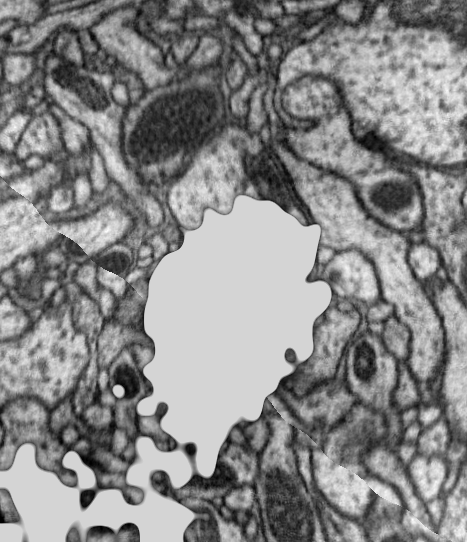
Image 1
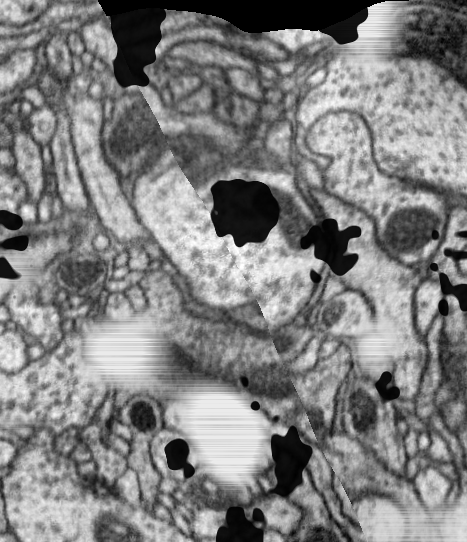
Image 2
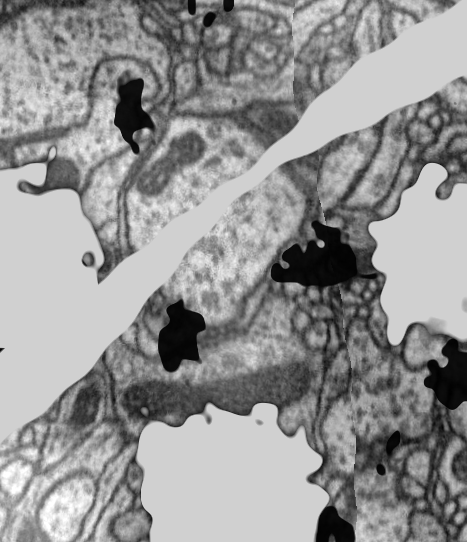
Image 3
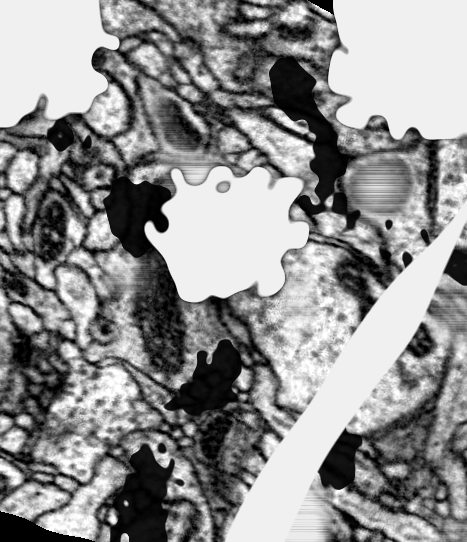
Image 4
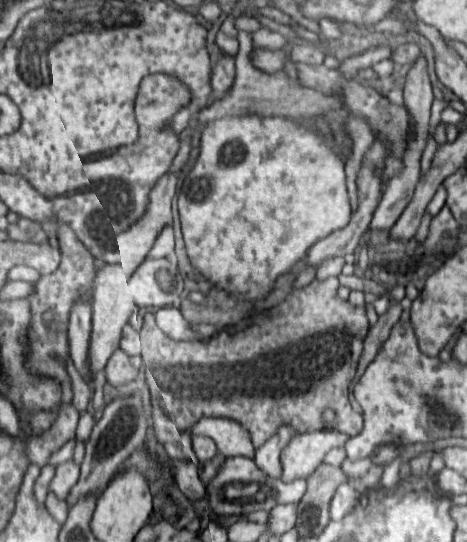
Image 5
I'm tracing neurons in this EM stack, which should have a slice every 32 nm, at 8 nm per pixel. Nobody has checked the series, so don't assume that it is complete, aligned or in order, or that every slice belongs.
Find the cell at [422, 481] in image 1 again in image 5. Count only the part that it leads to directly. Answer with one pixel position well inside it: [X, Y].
[68, 474]

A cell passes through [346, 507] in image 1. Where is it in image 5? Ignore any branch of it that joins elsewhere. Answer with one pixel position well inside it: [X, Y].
[125, 506]

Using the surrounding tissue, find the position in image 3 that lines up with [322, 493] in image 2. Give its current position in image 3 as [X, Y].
[103, 507]

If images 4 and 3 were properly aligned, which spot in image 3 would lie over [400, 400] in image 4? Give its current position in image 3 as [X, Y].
[253, 151]

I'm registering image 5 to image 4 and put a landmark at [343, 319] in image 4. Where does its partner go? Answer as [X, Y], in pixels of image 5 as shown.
[245, 183]

